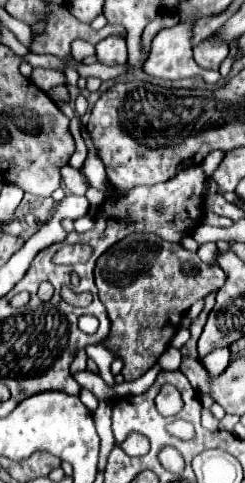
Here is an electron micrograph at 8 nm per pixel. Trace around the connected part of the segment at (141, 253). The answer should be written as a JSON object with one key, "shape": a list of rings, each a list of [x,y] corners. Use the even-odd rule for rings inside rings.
{"shape":[[[129,233],[125,239],[109,247],[95,265],[95,285],[111,319],[111,339],[105,347],[125,359],[125,381],[147,373],[157,357],[167,349],[177,331],[181,315],[199,299],[217,291],[227,281],[221,267],[205,265],[195,251],[187,251],[179,243],[161,239],[157,233]]]}

